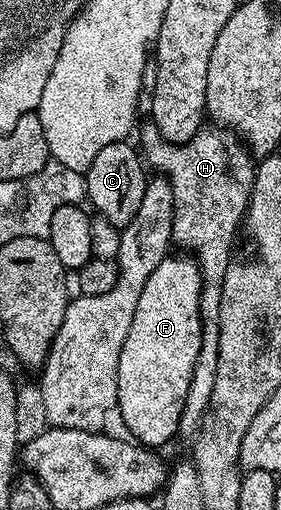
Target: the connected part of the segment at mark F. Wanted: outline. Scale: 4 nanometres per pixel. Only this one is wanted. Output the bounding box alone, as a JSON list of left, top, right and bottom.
[117,254,203,446]

